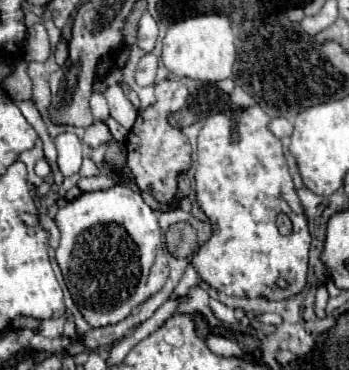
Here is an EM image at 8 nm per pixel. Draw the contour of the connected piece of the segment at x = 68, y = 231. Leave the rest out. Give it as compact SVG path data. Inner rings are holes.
M116 185L114 189L108 191L82 193L78 199L68 201L66 207L60 207L54 221L62 235L60 245L56 249L56 261L60 265L66 287L76 307L92 327L120 323L130 315L130 311L136 305L144 303L152 295L146 287L146 279L158 251L162 249L162 233L156 211L152 211L144 203L138 191L132 191L130 187L124 185Z

